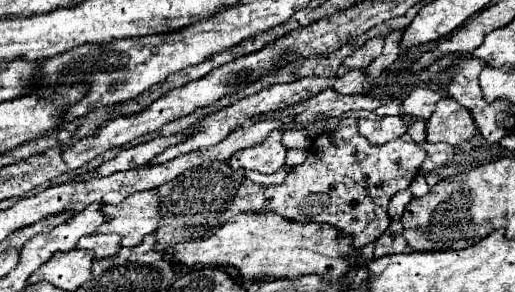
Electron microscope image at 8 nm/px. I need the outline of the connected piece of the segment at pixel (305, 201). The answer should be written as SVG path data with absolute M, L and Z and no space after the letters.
M343 118L339 126L333 132L323 132L319 134L307 154L307 160L299 166L293 166L283 180L283 184L273 184L273 186L263 186L255 184L249 178L245 178L233 198L233 204L229 206L229 212L239 214L239 212L273 212L279 214L285 220L291 222L321 222L329 224L339 230L341 236L347 236L353 240L355 248L361 248L369 242L375 242L389 226L391 218L387 214L391 198L409 188L411 180L417 176L421 164L425 160L425 150L417 146L409 134L403 134L395 140L385 142L383 146L371 146L367 138L359 134L359 126L355 118Z

